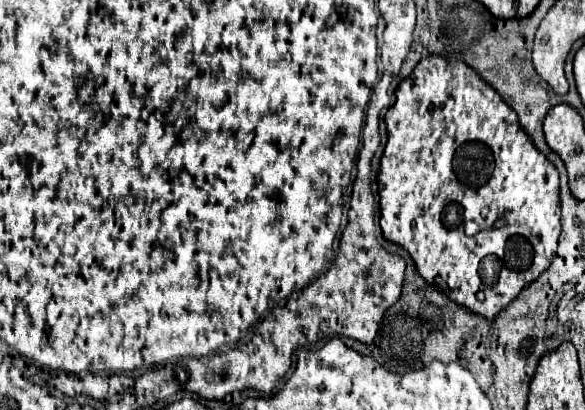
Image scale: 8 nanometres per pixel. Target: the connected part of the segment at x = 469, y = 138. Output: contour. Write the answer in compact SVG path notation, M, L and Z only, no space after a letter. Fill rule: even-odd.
M427 56L415 66L411 76L407 76L399 84L395 96L397 96L395 104L385 114L387 144L385 144L385 150L383 150L383 156L379 162L379 174L377 174L379 206L381 206L379 224L383 230L383 236L387 240L391 240L393 244L403 246L409 252L409 256L413 258L413 262L417 266L417 272L423 276L423 280L427 284L431 284L435 276L441 276L449 286L449 292L447 292L449 300L453 300L455 304L459 302L467 310L471 310L487 320L493 320L503 308L509 306L511 300L517 298L517 294L525 286L529 286L533 280L539 278L541 272L545 272L549 268L553 254L557 252L557 238L561 232L559 174L557 174L555 166L539 150L535 150L529 136L525 136L525 132L521 130L521 126L515 118L515 112L503 102L503 98L489 84L485 84L475 70L471 70L463 62L451 62L441 56ZM471 216L475 216L475 222L479 226L479 232L475 236L467 236L467 232L461 232L461 224L469 222Z

